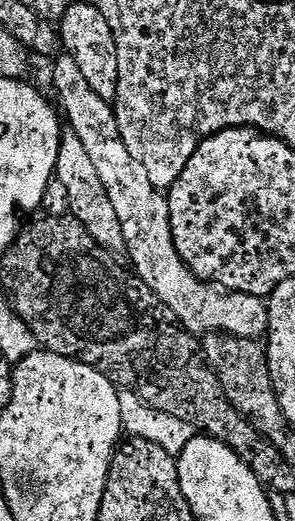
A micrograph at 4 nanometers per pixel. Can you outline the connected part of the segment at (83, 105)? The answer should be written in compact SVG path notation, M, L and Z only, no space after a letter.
M60 54L54 65L53 83L59 93L60 108L63 107L65 117L67 113L68 126L77 131L89 159L95 164L106 194L112 200L117 219L121 222L122 235L125 236L125 251L133 261L131 265L136 276L154 291L173 311L180 325L191 333L204 335L224 332L247 339L262 338L268 329L267 301L261 297L224 290L200 280L192 272L176 249L167 196L153 187L145 167L125 147L112 104L93 91L71 54Z

